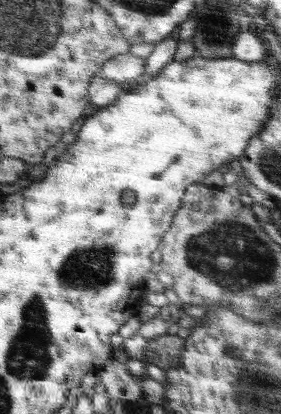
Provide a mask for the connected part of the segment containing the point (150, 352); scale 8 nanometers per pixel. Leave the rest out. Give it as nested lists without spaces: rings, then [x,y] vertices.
[[[172,330],[166,335],[147,339],[145,352],[146,364],[155,364],[163,371],[170,370],[180,362],[180,356],[184,352],[184,339]]]

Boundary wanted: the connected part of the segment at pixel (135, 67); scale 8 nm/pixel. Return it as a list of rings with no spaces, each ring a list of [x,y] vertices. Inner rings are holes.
[[[130,52],[116,55],[114,58],[104,61],[98,74],[104,80],[123,83],[142,75],[146,69],[146,58],[134,56]]]

